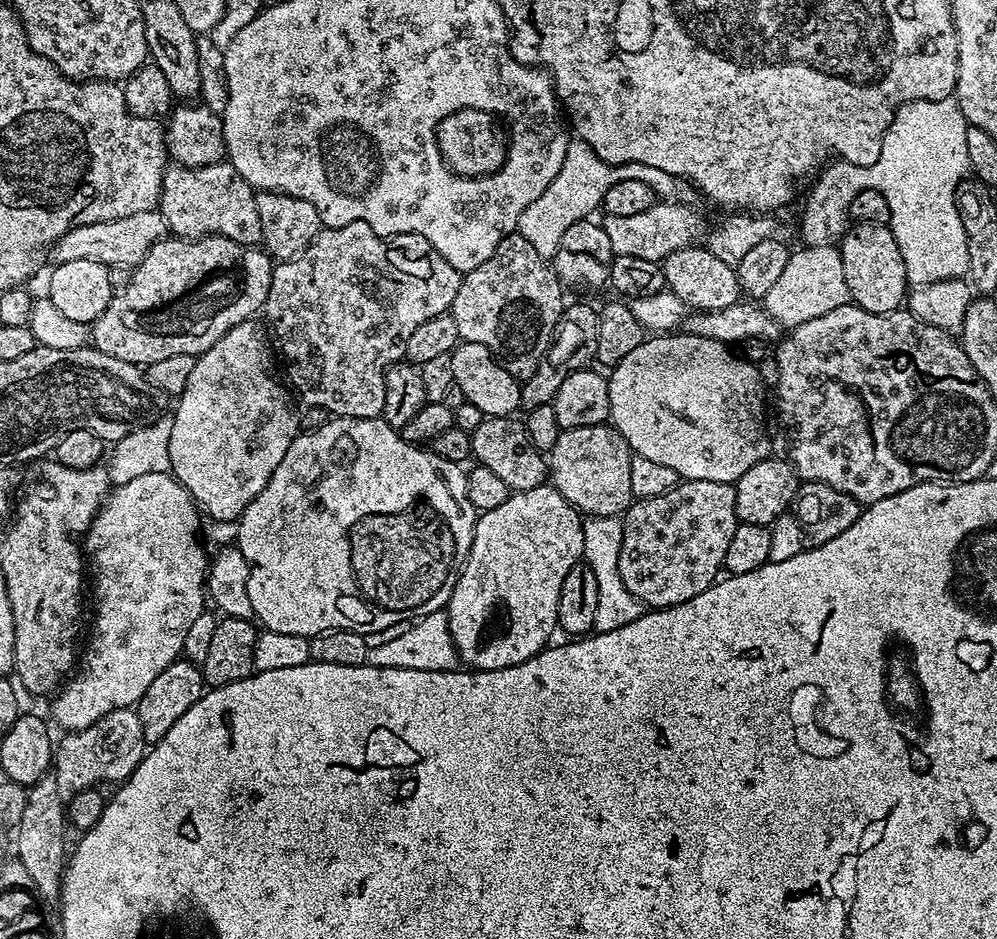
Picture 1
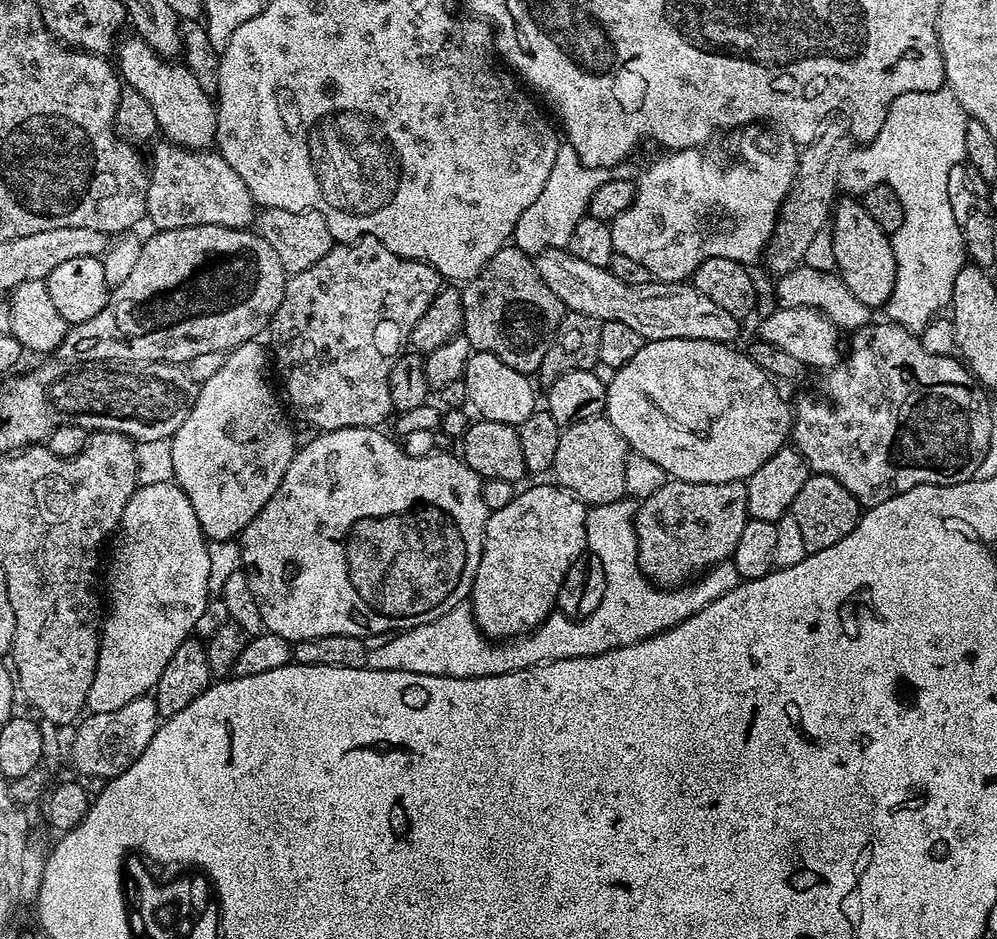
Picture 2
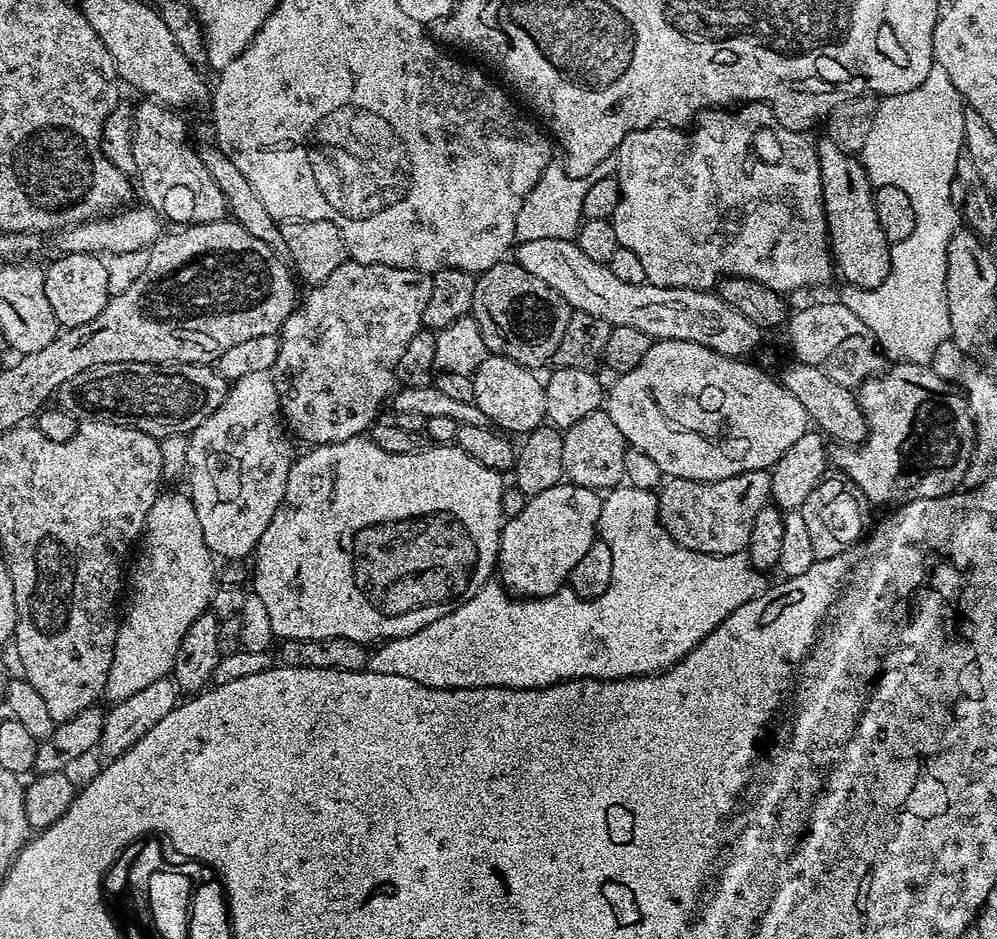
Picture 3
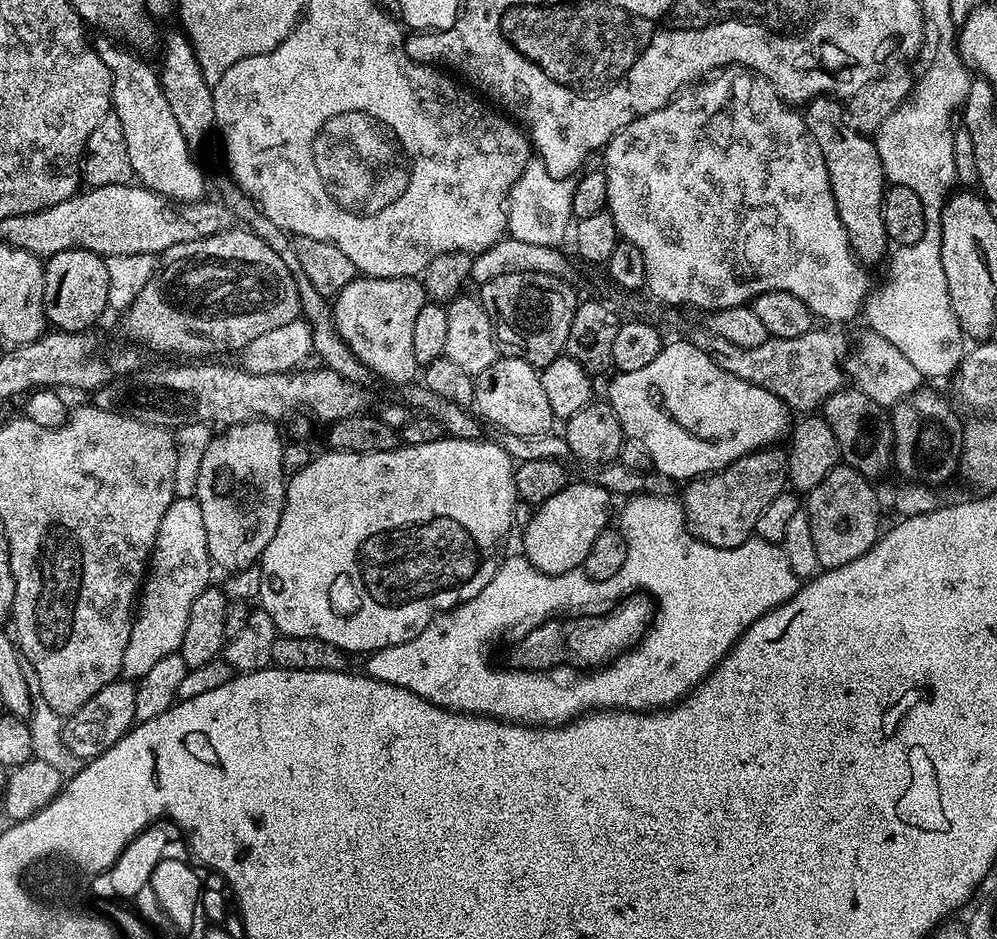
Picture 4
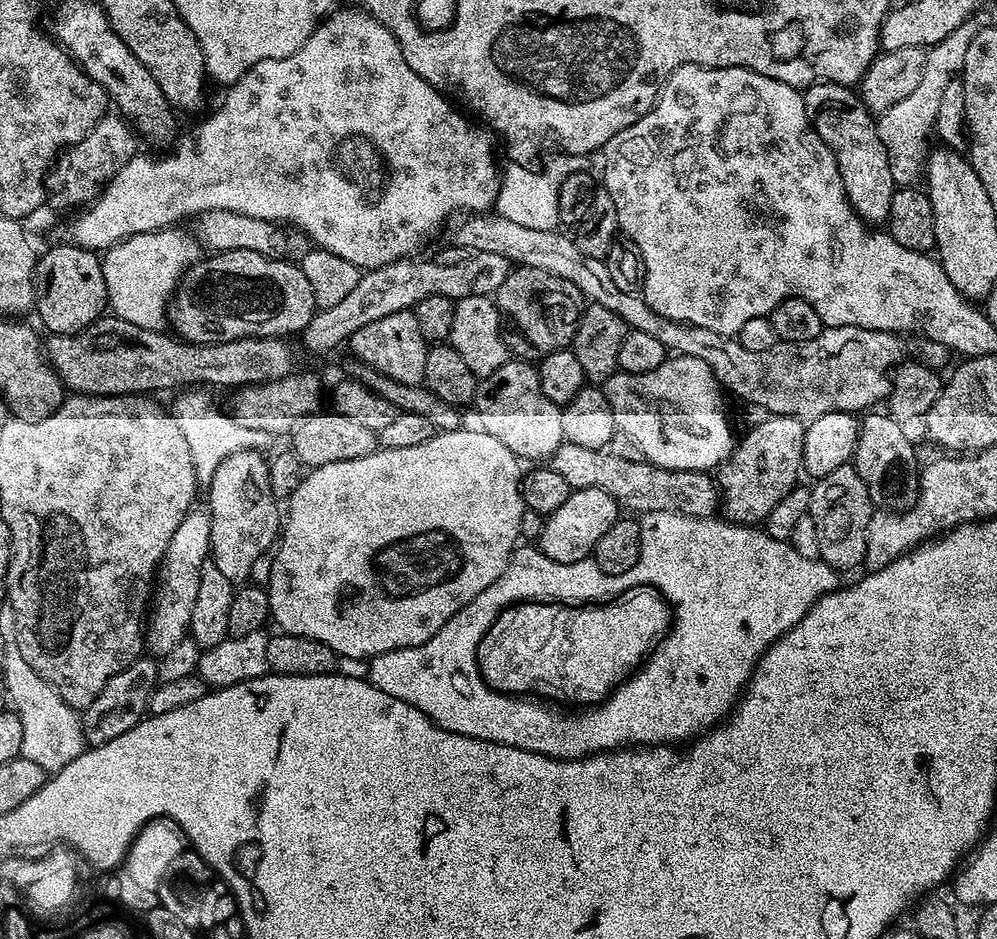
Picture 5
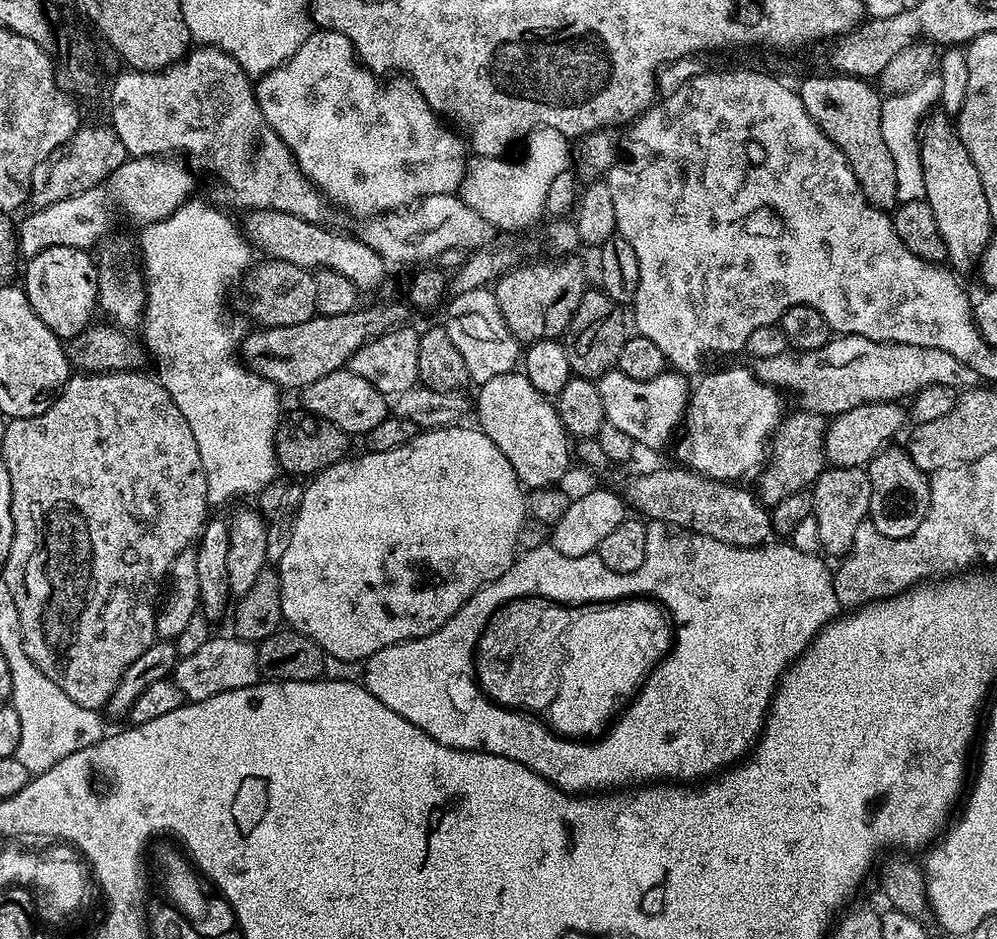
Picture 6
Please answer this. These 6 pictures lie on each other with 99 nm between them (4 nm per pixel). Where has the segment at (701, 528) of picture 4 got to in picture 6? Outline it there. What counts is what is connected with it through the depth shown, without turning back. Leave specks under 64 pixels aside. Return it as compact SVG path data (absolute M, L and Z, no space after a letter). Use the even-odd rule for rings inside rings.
M795 411L785 415L775 432L772 433L770 455L755 481L755 484L757 483L755 491L759 499L768 506L782 502L786 494L805 491L815 484L816 479L826 467L824 431L828 429L828 420L818 412Z

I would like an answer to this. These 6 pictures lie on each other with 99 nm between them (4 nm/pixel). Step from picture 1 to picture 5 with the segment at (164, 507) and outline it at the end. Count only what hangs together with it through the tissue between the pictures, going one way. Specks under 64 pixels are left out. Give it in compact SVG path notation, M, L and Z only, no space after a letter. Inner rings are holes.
M193 507L192 511L178 522L170 546L160 560L158 579L154 584L154 595L150 600L150 615L146 620L146 648L149 653L163 654L173 649L189 635L190 614L194 610L194 598L198 595L198 582L202 566L209 559L212 543L210 526L212 516L203 507Z

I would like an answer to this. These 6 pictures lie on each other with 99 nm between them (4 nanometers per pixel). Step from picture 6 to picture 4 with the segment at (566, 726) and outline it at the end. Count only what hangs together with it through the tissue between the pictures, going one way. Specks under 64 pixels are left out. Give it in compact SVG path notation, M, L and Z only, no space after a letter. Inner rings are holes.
M633 594L625 596L612 611L600 616L553 618L523 633L517 639L520 641L509 650L507 663L513 668L525 670L547 670L565 662L581 670L599 670L643 640L653 615L652 597L647 594Z

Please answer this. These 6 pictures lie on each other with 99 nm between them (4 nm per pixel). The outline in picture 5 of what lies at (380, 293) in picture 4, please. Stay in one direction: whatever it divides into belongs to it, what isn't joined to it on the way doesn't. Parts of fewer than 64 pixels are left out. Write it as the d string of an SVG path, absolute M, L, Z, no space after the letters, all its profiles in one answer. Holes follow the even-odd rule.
M415 311L394 312L368 326L362 326L350 337L350 345L355 359L368 364L371 368L389 376L394 382L403 384L420 384L426 370L426 354L429 345L426 343L422 330L418 330L418 318Z

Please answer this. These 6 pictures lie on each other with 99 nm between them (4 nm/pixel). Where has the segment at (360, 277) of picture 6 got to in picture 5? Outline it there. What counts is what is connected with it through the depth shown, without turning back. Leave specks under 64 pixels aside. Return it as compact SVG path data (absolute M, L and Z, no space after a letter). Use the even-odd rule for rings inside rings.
M234 210L202 212L195 217L194 224L196 224L194 235L197 241L212 254L230 250L254 250L254 254L262 254L266 258L296 262L301 256L308 253L310 247L308 235L299 228L293 228L291 224L250 218L246 214L238 214Z

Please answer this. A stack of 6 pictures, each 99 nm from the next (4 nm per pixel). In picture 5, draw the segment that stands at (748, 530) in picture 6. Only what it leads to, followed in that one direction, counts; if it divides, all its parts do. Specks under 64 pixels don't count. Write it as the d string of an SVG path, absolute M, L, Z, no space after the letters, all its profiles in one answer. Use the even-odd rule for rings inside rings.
M564 441L558 450L549 457L548 466L558 473L570 484L573 491L578 489L602 489L610 494L623 509L634 510L637 514L658 513L665 510L666 513L686 514L687 516L699 516L712 518L717 515L720 502L720 489L715 479L711 480L708 472L695 472L694 470L666 470L664 467L654 466L644 460L642 462L627 461L626 458L615 457L607 449L575 446L574 443Z

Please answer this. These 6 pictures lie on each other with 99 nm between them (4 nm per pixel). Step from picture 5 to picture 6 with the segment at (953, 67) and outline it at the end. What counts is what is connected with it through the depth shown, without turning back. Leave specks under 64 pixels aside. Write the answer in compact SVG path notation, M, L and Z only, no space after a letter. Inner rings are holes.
M928 75L905 95L889 95L880 103L879 126L882 138L893 155L894 170L897 171L898 202L923 200L926 192L925 176L922 174L919 134L923 120L930 109L939 103L941 82L933 75Z

